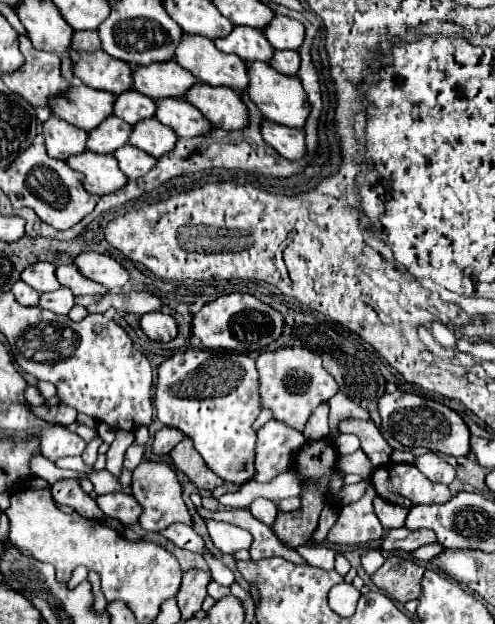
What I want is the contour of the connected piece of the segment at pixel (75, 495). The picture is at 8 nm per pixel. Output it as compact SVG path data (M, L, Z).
M60 479L52 485L52 497L60 505L70 505L74 507L80 515L89 519L102 521L105 519L104 513L96 505L94 499L90 499L78 485L76 479Z

